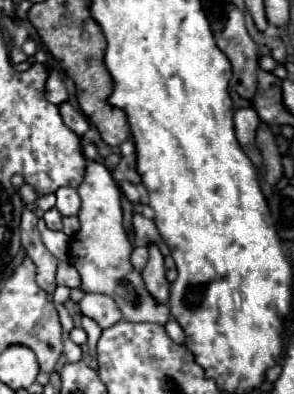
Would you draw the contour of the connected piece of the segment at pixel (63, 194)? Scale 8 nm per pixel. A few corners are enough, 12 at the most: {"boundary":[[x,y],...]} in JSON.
{"boundary":[[74,187],[56,191],[56,209],[78,215],[80,197]]}

